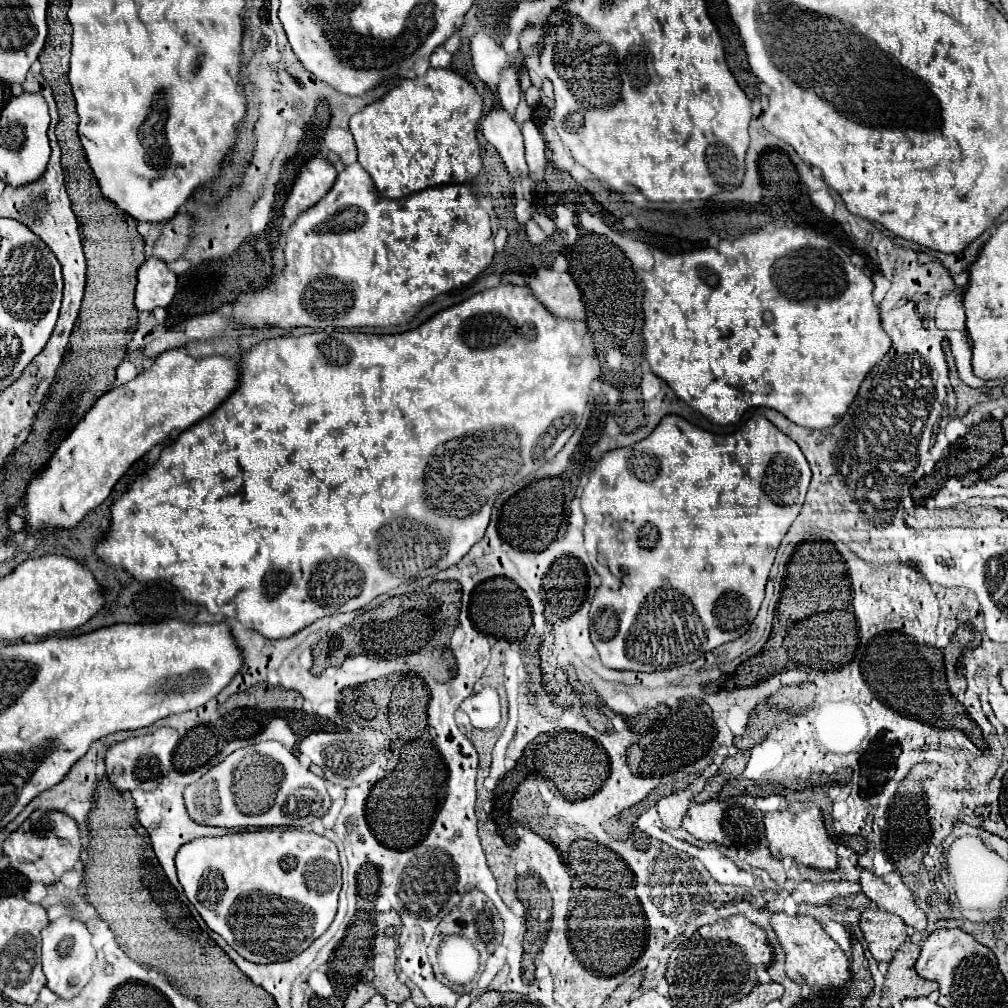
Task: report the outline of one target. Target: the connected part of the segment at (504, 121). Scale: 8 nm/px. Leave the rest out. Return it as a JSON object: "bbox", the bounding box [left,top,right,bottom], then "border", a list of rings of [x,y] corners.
{"bbox":[482,104,528,178],"border":[[[496,104],[482,120],[482,134],[498,150],[508,172],[514,178],[528,176],[522,132],[514,122],[512,114],[508,114],[500,104]]]}

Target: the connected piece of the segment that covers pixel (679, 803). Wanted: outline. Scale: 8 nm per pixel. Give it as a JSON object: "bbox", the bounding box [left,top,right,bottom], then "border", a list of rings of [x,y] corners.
{"bbox":[656,788,694,828],"border":[[[688,788],[684,792],[674,792],[666,798],[662,798],[656,808],[658,808],[658,814],[662,818],[662,822],[668,826],[668,828],[680,828],[682,824],[682,818],[686,816],[686,812],[690,810],[692,806],[692,798],[694,798],[694,790]]]}

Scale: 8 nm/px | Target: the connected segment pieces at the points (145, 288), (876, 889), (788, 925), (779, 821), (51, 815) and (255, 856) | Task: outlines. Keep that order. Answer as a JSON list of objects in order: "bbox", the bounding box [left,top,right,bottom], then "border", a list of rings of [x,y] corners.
[{"bbox":[136,258,176,312],"border":[[[148,258],[138,270],[136,308],[140,312],[152,312],[154,308],[166,308],[176,294],[176,274],[158,258]]]},{"bbox":[860,870,926,932],"border":[[[864,870],[860,876],[860,884],[864,894],[884,912],[900,916],[906,926],[922,932],[926,928],[926,916],[916,906],[910,888],[902,882],[898,872],[890,872],[886,876],[876,876],[874,872]]]},{"bbox":[772,914,850,988],"border":[[[772,914],[772,926],[786,952],[786,974],[796,984],[810,984],[820,988],[846,988],[850,982],[850,962],[840,946],[826,934],[826,930],[812,916]]]},{"bbox":[764,806,838,872],"border":[[[812,806],[812,808],[802,810],[800,814],[792,814],[788,810],[784,810],[784,812],[768,812],[764,816],[764,824],[766,824],[766,838],[770,842],[770,852],[772,852],[774,858],[782,860],[782,858],[790,856],[796,864],[818,868],[822,872],[838,868],[836,844],[826,834],[820,808]]]},{"bbox":[2,812,82,884],"border":[[[34,812],[16,832],[12,832],[4,844],[2,852],[10,858],[10,866],[22,872],[32,882],[54,884],[66,870],[72,870],[82,860],[82,832],[74,820],[62,820],[60,812]]]},{"bbox":[176,830,340,964],"border":[[[256,830],[256,832],[236,832],[226,834],[218,838],[198,838],[196,842],[188,842],[188,846],[182,846],[176,854],[176,868],[178,868],[178,880],[188,896],[188,900],[196,906],[208,928],[216,934],[220,934],[242,958],[256,962],[256,964],[272,964],[282,962],[298,956],[304,952],[316,938],[320,938],[326,928],[332,924],[338,908],[338,892],[340,892],[340,860],[338,860],[338,848],[332,840],[318,836],[314,832],[302,832],[302,830]]]}]

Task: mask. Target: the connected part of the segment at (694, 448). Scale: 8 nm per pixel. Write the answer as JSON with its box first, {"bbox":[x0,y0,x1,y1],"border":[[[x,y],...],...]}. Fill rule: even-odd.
{"bbox":[582,414,812,672],"border":[[[670,414],[662,418],[662,422],[646,440],[634,444],[632,450],[620,448],[620,450],[606,452],[596,464],[594,472],[590,474],[582,494],[582,510],[586,516],[584,544],[594,570],[602,578],[602,584],[596,590],[596,596],[590,608],[590,636],[602,658],[602,664],[612,670],[660,672],[674,666],[682,666],[686,662],[694,662],[702,654],[726,642],[732,642],[740,638],[744,632],[748,632],[764,600],[764,586],[766,586],[776,550],[804,504],[810,476],[812,476],[810,466],[804,454],[800,452],[800,448],[760,414],[752,416],[748,424],[740,430],[727,435],[710,434],[698,426],[692,426],[690,422],[684,422],[684,418]]]}

